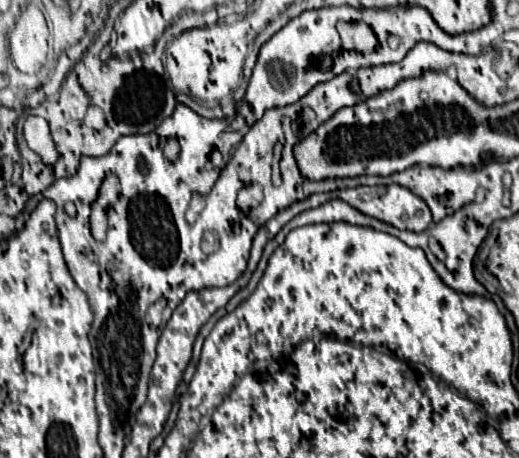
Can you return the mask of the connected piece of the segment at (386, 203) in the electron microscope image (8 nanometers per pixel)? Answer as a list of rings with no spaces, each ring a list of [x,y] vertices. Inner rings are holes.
[[[380,185],[380,187],[354,187],[354,189],[338,189],[338,191],[330,191],[330,193],[316,193],[310,195],[308,199],[304,199],[304,211],[310,207],[318,207],[320,203],[328,201],[328,199],[342,199],[346,203],[350,203],[352,207],[356,207],[358,211],[380,219],[384,223],[390,223],[398,229],[408,229],[408,231],[426,231],[430,221],[432,221],[432,213],[426,205],[424,199],[420,199],[418,195],[414,195],[410,189],[402,187],[402,185]]]

